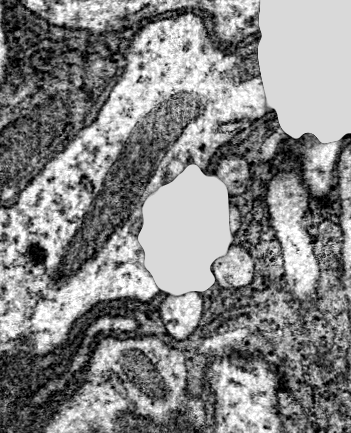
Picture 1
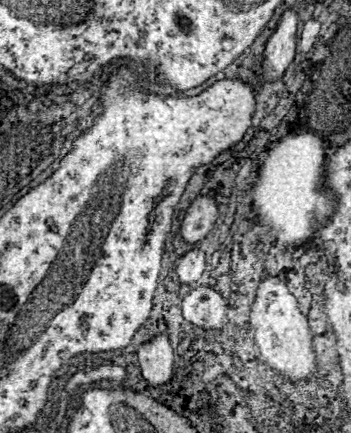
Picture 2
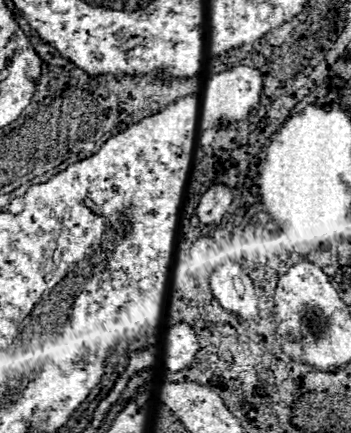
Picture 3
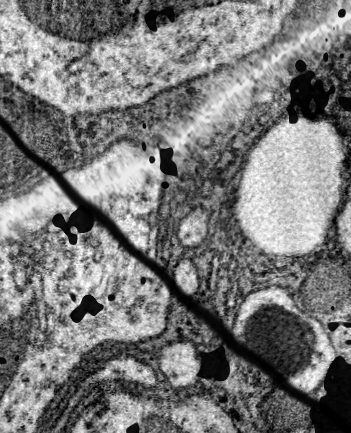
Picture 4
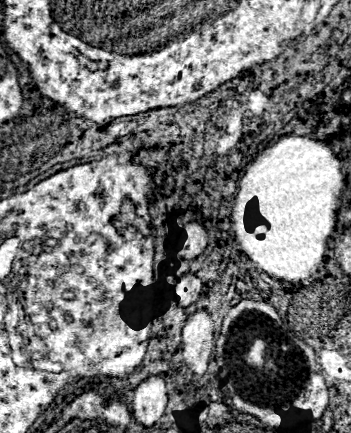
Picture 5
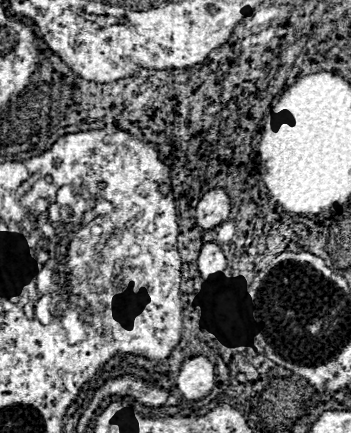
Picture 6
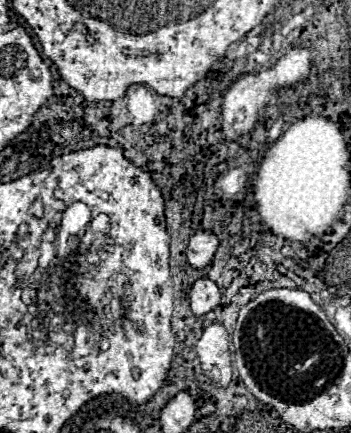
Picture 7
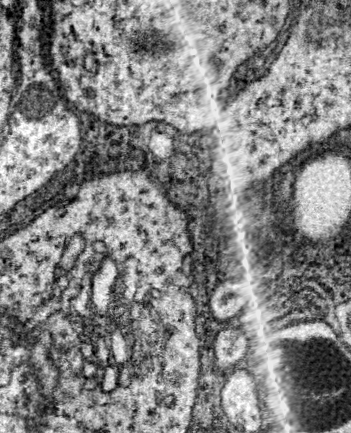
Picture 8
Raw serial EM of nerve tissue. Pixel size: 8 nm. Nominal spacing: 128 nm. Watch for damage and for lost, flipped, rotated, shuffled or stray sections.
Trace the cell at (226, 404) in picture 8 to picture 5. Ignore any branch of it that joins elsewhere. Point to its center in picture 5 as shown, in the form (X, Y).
(198, 333)

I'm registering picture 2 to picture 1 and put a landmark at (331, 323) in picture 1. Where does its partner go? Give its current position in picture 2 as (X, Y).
(306, 352)

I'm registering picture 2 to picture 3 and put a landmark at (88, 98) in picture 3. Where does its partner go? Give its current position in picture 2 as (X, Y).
(44, 125)

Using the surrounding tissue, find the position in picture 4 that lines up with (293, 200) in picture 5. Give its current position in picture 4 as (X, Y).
(299, 176)

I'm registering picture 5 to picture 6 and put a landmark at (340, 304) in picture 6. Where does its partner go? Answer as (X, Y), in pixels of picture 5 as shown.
(300, 364)

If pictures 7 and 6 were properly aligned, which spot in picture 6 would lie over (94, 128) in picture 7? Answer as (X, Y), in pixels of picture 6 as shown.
(95, 105)

